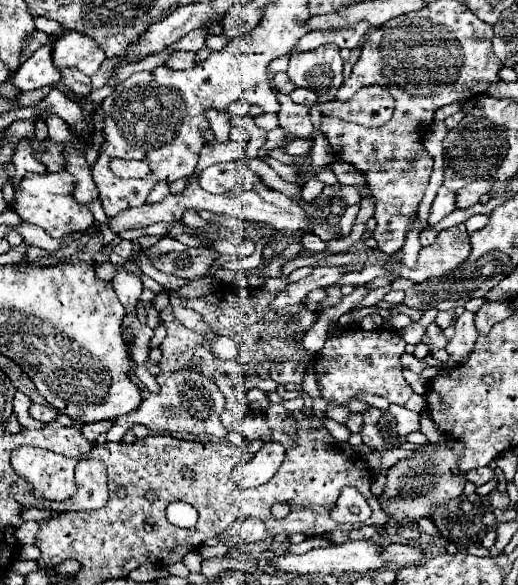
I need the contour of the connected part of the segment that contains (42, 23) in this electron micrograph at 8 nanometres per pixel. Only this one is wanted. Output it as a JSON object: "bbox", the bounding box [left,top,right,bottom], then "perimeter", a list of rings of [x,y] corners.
{"bbox":[34,17,62,35],"perimeter":[[[34,17],[34,23],[36,23],[36,29],[38,29],[38,31],[44,31],[44,33],[56,33],[56,35],[62,33],[62,25],[58,25],[58,23],[52,21],[52,19],[46,19],[46,17]]]}

